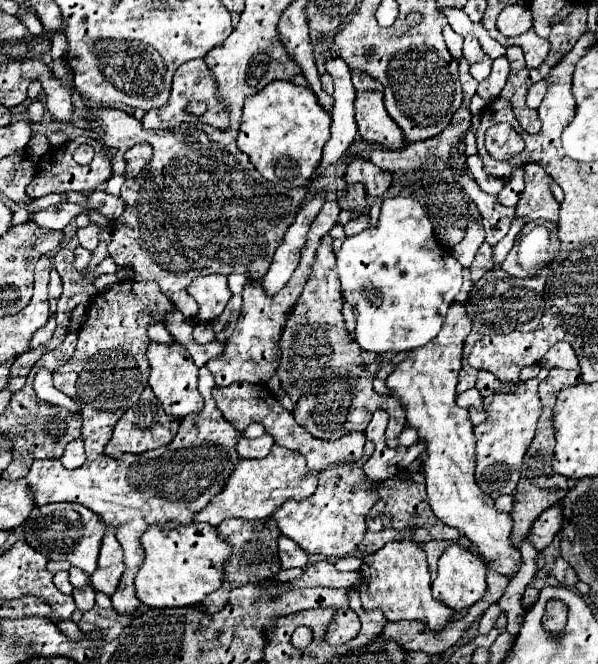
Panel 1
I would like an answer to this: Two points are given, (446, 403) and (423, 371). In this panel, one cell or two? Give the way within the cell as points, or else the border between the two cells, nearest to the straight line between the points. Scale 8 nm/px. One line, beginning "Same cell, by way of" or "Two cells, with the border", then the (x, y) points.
Same cell, by way of (437, 382)

